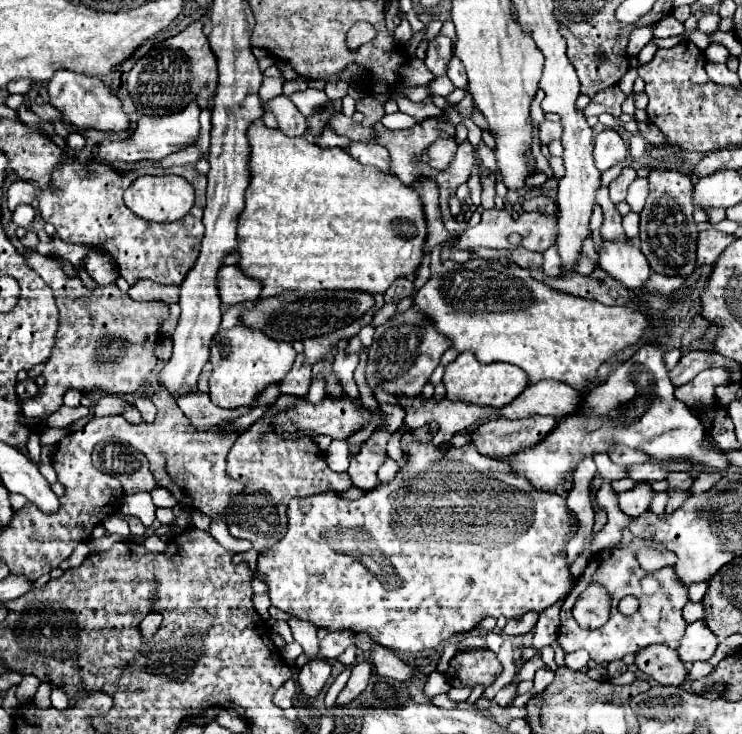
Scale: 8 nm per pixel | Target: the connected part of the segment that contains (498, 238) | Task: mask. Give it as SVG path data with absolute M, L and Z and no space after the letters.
M483 210L481 214L481 222L473 228L467 228L459 238L455 238L455 248L459 250L467 250L473 252L475 248L505 248L505 250L513 250L513 248L527 248L533 252L545 252L549 246L553 246L555 242L555 234L557 234L557 220L555 216L545 216L539 212L523 212L523 214L511 214L507 210Z

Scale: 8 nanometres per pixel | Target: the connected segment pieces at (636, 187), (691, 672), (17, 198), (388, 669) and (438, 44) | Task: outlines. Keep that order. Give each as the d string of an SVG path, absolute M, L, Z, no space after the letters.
M637 178L631 188L629 188L629 194L627 194L627 204L631 206L633 212L641 212L641 208L645 206L645 198L647 198L647 178Z
M697 661L692 664L692 667L688 670L687 680L692 682L693 680L707 676L713 671L713 666L707 662Z
M15 180L9 190L7 190L7 206L13 212L19 204L31 204L37 196L37 188L33 186L33 182L25 182L25 180Z
M381 644L371 646L371 662L375 666L375 672L381 676L387 676L393 680L407 680L413 676L413 668L403 664L393 650Z
M437 34L433 40L429 40L429 48L427 48L427 56L425 56L425 66L435 76L445 76L451 56L453 56L451 38Z

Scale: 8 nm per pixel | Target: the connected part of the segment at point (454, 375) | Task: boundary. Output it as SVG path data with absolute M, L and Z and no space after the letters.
M465 352L465 354L459 354L451 364L447 364L445 374L443 374L443 384L447 390L445 398L451 402L467 402L467 404L477 404L477 406L503 408L509 402L513 402L513 398L517 398L521 390L525 390L527 376L523 374L521 368L513 364L503 364L503 362L479 364L477 358L473 358L473 354Z

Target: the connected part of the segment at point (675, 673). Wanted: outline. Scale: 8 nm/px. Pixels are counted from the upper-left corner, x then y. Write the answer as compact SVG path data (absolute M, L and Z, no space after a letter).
M653 644L635 654L635 664L641 672L649 674L663 686L679 686L685 682L685 664L677 658L673 648L663 644Z

